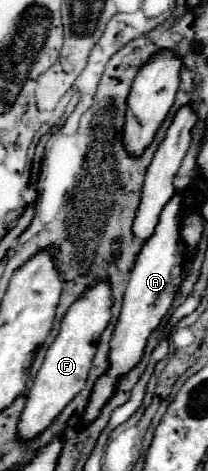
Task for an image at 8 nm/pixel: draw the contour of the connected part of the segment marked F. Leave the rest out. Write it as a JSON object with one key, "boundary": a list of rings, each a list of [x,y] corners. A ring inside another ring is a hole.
{"boundary":[[[107,279],[97,281],[95,285],[87,287],[67,309],[63,321],[61,321],[61,331],[55,337],[55,341],[49,345],[45,361],[33,381],[33,387],[27,397],[27,405],[21,413],[19,421],[19,437],[21,439],[33,439],[41,431],[45,431],[51,421],[63,411],[63,407],[83,389],[87,381],[87,373],[99,343],[101,333],[109,325],[111,319],[111,283]]]}

